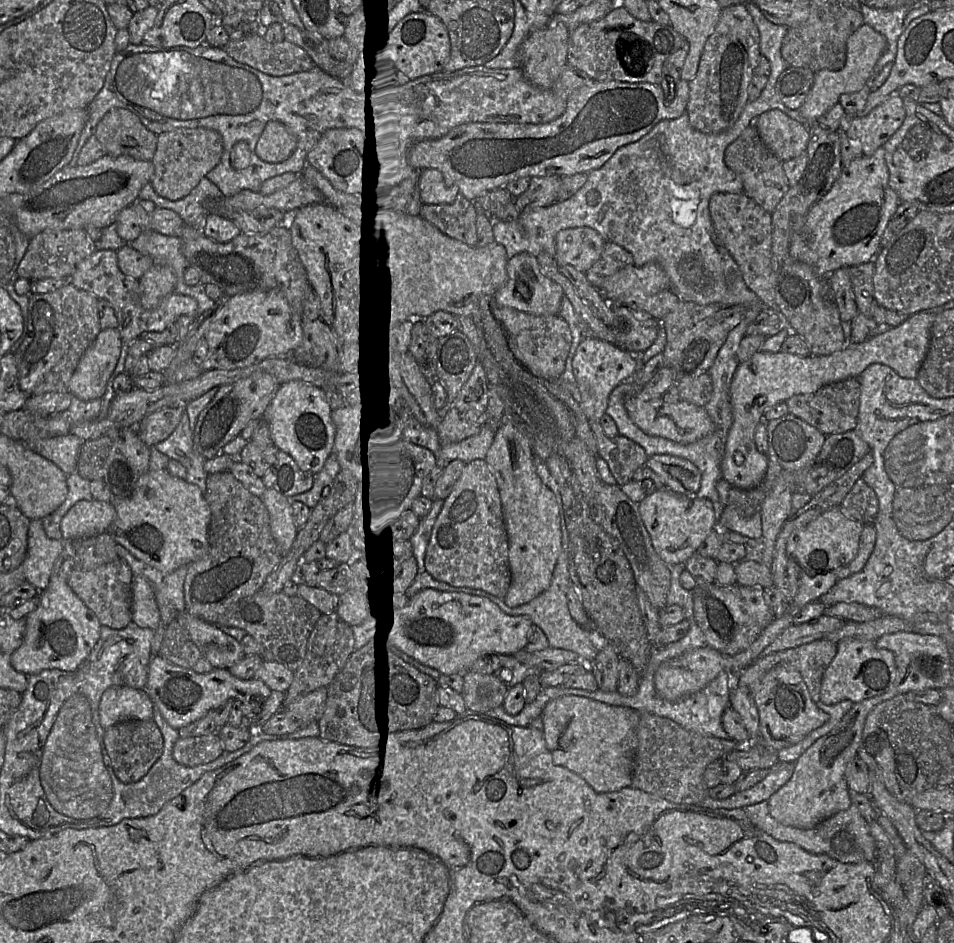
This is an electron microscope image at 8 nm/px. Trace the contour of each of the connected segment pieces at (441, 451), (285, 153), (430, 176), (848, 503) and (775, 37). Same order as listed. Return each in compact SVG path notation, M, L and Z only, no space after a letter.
M483 425L479 433L458 443L440 445L435 454L437 463L446 465L453 460L468 464L474 460L483 460L493 442L494 431Z
M271 120L260 135L256 153L265 162L279 163L289 158L296 146L296 137L281 122Z
M433 168L420 171L419 188L423 204L451 204L459 194L457 184Z
M860 477L840 507L846 516L863 524L871 524L877 516L879 503L874 490Z
M754 2L743 3L752 16L760 34L760 52L771 64L771 73L768 79L779 78L780 74L790 65L782 57L782 41L789 27L778 25L768 20Z

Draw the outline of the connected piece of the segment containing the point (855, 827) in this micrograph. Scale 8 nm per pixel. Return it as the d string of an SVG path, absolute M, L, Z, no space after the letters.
M767 801L749 805L742 809L756 828L776 840L794 843L810 853L825 854L841 863L874 862L876 856L875 840L871 835L869 823L854 805L821 821L811 829L799 829L779 823L770 815Z

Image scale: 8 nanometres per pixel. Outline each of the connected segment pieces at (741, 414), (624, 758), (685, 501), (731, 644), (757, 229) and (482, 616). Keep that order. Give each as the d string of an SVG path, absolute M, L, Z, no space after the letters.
M929 312L908 315L900 325L872 335L861 343L847 343L829 355L802 357L781 351L758 351L746 362L739 364L730 386L733 423L721 461L722 478L739 489L754 488L765 479L769 460L767 455L756 448L755 429L763 421L767 410L785 403L792 396L812 394L830 383L858 377L872 363L885 364L901 377L916 378L929 347L936 315Z
M567 695L547 703L542 714L546 745L554 762L584 779L596 792L632 787L639 712L593 699Z
M660 489L639 503L639 514L661 560L670 567L684 565L705 538L718 529L719 513L706 498L698 498Z
M716 583L696 585L691 591L693 617L704 635L706 646L729 656L746 650L776 617L764 601L763 590L761 587L737 583L728 586Z
M714 193L709 200L709 211L717 238L729 251L748 288L766 308L777 309L775 276L772 269L772 213L758 205L752 198L736 193Z
M431 588L417 592L407 598L401 606L386 613L398 649L421 663L437 669L441 674L470 672L472 665L485 655L514 655L527 647L533 625L528 617L509 615L488 598Z

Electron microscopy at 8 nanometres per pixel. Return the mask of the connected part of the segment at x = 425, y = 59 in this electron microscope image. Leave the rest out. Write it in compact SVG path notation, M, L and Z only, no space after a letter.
M426 10L409 14L404 18L385 47L385 53L407 81L442 71L449 59L450 51L451 43L447 28L440 18Z

